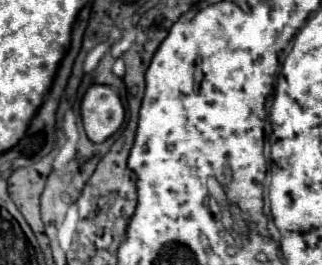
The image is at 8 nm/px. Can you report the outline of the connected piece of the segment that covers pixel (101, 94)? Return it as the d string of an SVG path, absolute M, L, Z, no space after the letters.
M92 85L82 99L82 121L90 141L102 143L124 121L124 107L116 91L108 85Z

